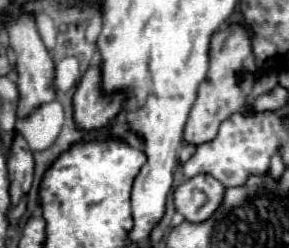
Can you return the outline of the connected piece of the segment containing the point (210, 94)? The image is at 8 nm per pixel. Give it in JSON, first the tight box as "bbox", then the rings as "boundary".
{"bbox":[183,25,259,145],"boundary":[[[229,25],[227,29],[217,31],[211,41],[211,65],[205,81],[199,85],[199,95],[189,113],[183,139],[195,145],[207,143],[217,135],[221,121],[233,113],[245,111],[245,99],[257,81],[255,73],[259,73],[259,67],[253,57],[251,35],[247,29],[243,25]]]}

